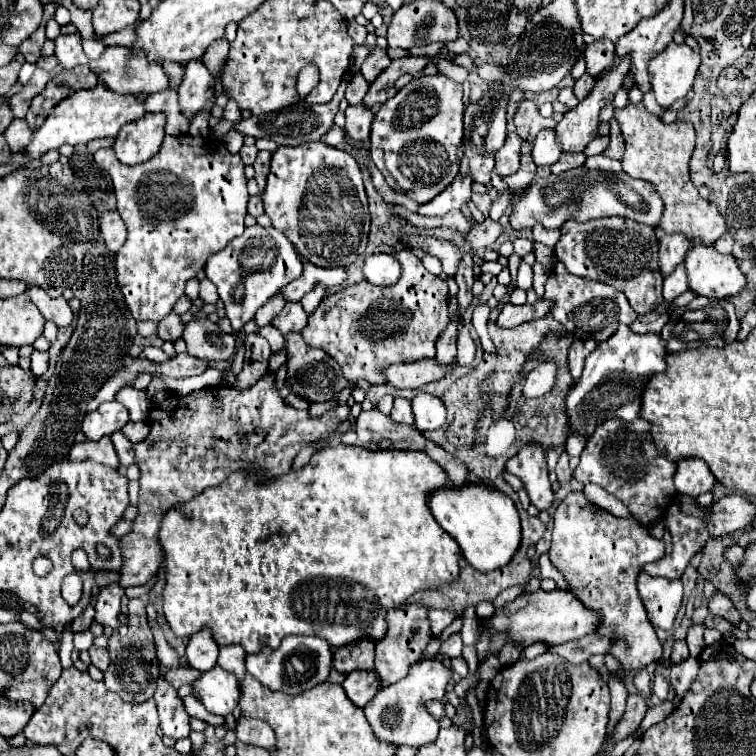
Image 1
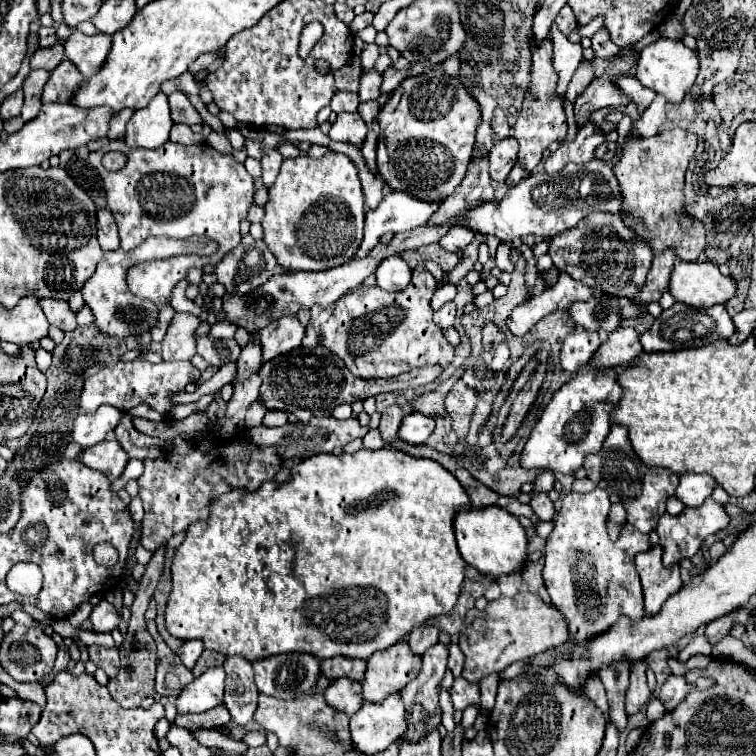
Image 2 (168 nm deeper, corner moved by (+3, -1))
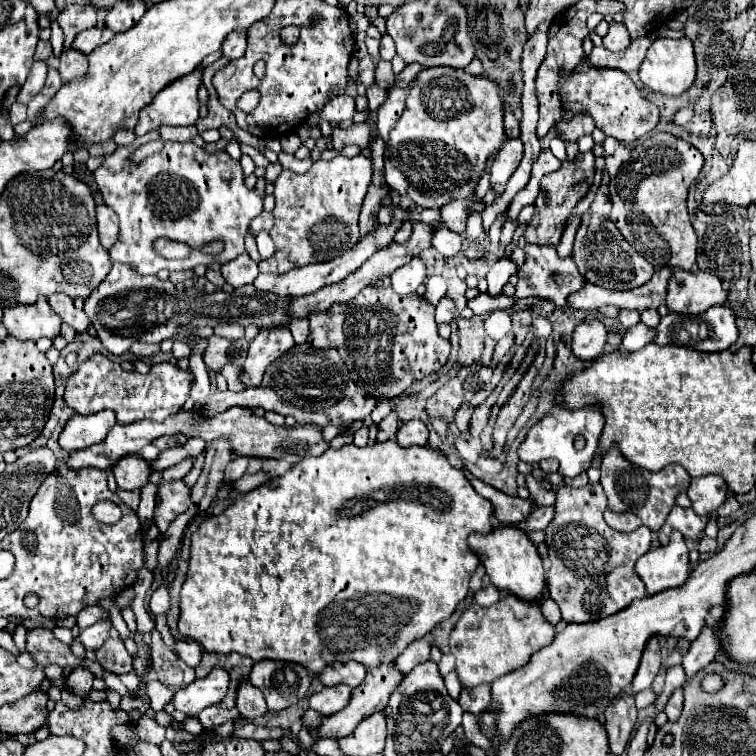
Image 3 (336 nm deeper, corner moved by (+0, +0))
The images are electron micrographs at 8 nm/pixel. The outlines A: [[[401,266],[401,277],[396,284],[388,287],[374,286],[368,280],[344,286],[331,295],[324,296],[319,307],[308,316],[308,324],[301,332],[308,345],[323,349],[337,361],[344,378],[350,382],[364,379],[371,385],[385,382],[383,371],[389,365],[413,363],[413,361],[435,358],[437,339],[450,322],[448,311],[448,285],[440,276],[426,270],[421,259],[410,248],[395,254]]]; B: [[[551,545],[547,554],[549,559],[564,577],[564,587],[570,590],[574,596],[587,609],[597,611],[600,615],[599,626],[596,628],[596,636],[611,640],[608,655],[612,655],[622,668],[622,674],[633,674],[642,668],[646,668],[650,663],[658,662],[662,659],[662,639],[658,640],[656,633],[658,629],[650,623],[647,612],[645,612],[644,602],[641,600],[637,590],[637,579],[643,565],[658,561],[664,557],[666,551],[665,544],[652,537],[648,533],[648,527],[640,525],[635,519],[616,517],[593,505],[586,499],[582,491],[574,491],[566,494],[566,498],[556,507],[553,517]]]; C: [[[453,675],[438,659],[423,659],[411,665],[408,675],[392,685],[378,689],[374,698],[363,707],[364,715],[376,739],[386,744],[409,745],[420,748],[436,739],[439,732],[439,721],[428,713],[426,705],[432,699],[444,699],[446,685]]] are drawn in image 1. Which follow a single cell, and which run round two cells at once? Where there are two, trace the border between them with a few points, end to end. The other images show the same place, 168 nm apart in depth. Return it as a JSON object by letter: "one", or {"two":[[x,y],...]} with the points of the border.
{"A":"one","B":"one","C":"one"}

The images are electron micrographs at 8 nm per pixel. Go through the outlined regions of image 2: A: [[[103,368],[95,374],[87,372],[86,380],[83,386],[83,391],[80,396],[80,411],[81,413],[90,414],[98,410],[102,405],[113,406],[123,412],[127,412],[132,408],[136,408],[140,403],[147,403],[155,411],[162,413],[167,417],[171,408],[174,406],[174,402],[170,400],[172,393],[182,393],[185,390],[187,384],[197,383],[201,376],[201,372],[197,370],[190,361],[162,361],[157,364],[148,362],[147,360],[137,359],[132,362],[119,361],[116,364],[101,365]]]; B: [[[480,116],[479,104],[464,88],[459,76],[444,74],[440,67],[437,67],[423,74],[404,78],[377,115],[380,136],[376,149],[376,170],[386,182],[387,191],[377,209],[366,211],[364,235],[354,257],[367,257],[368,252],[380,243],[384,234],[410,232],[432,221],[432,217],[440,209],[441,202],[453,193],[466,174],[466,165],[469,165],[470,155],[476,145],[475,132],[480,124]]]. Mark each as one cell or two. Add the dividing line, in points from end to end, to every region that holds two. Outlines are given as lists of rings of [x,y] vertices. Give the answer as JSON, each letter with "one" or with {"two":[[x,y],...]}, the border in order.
{"A":"one","B":{"two":[[387,190],[408,193],[425,201],[440,202]]}}

